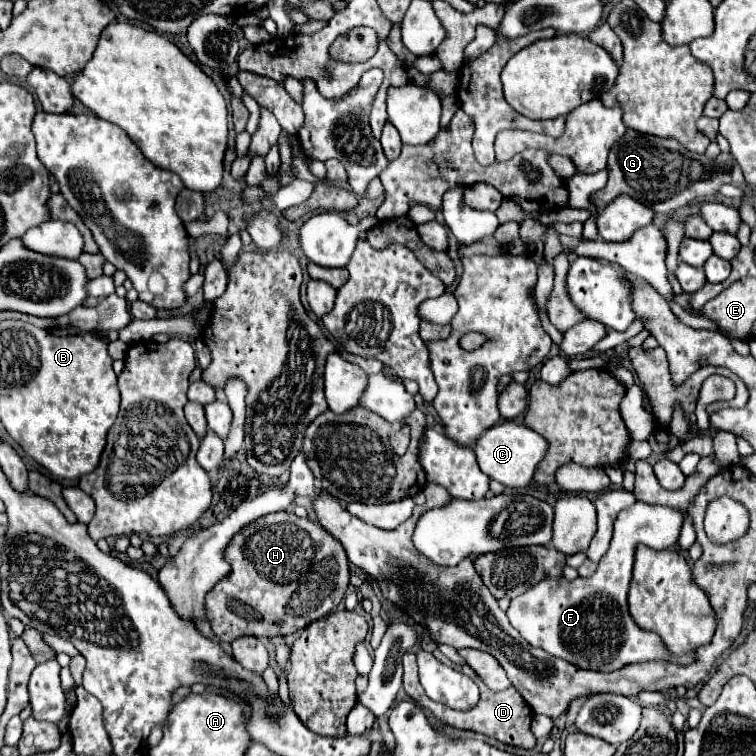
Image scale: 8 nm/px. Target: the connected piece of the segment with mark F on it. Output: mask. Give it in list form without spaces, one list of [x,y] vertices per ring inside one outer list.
[[[637,501],[633,507],[619,513],[611,547],[591,577],[577,577],[575,581],[559,577],[557,581],[547,579],[537,583],[521,597],[511,599],[511,605],[507,609],[511,625],[533,647],[541,647],[547,653],[583,669],[613,671],[629,663],[669,659],[669,653],[665,653],[661,639],[655,633],[647,633],[633,623],[629,617],[627,597],[637,543],[649,545],[651,549],[673,547],[679,539],[683,519],[685,513],[677,507]]]

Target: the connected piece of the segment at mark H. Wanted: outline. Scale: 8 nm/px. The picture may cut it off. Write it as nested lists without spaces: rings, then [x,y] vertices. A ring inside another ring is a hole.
[[[275,511],[275,513],[269,513],[269,515],[263,515],[255,521],[251,521],[247,527],[243,527],[227,545],[225,549],[225,559],[229,561],[231,565],[231,573],[227,577],[223,577],[205,597],[205,611],[207,611],[207,621],[211,623],[211,629],[213,633],[217,635],[219,641],[235,641],[239,637],[245,637],[245,635],[253,635],[253,637],[279,637],[279,635],[291,635],[295,633],[297,629],[303,629],[305,625],[325,617],[333,607],[337,607],[341,603],[341,599],[345,597],[347,593],[347,587],[349,587],[349,559],[347,559],[347,553],[343,551],[343,545],[333,537],[329,535],[323,527],[317,527],[317,523],[309,521],[309,519],[301,519],[297,517],[295,513],[289,513],[289,511]]]

